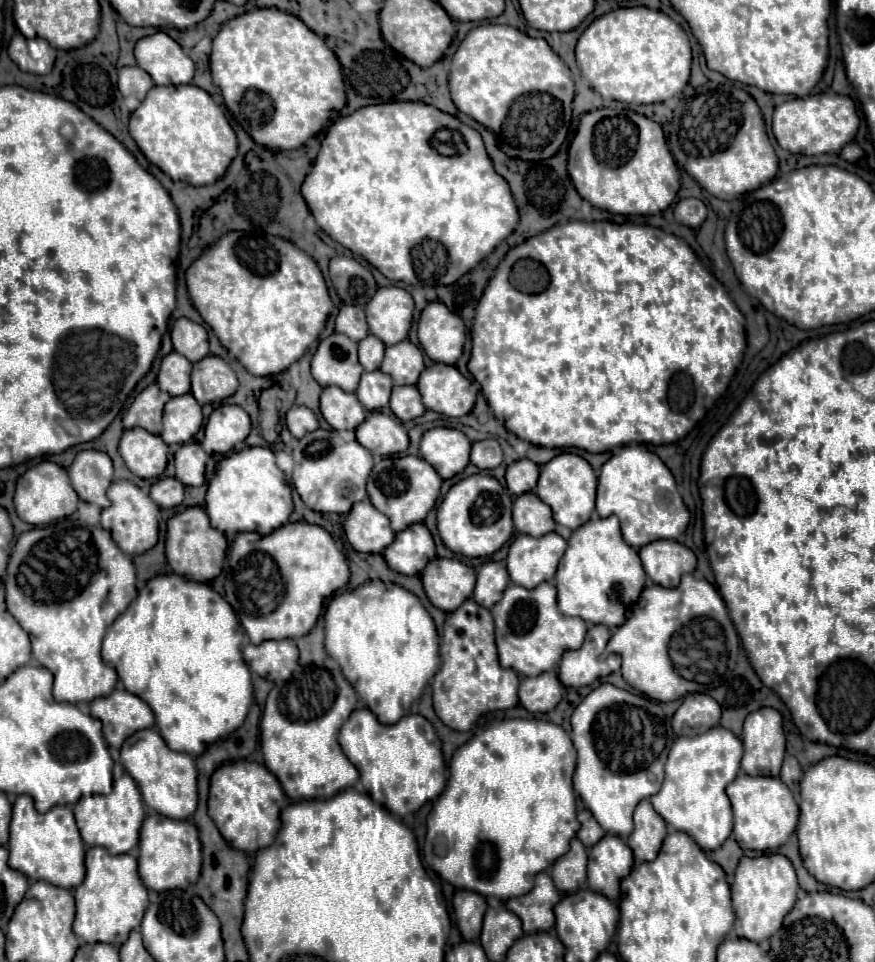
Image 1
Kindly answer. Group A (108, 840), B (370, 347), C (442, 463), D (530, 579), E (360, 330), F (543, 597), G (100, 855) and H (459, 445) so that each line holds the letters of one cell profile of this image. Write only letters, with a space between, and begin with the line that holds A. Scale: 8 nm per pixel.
A
B
C H
D
E
F
G

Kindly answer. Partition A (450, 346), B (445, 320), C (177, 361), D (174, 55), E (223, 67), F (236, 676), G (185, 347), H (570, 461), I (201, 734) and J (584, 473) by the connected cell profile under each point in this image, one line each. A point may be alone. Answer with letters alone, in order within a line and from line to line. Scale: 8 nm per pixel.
A B
C
D
E
F I
G
H J

